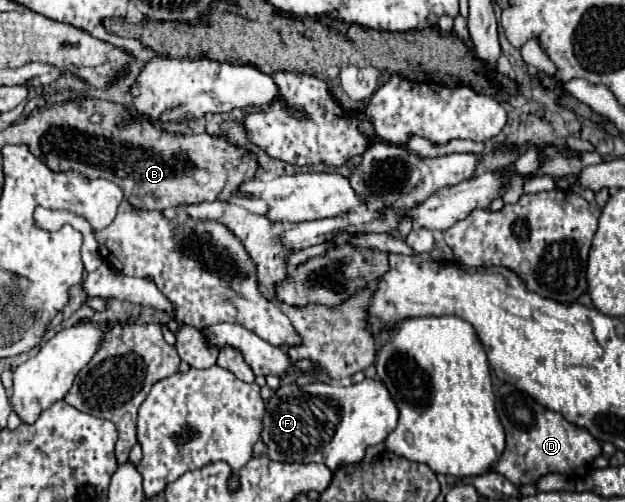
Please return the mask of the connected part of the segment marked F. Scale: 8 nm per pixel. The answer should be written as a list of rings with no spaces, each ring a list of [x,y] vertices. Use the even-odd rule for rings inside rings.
[[[364,379],[362,383],[356,383],[356,385],[350,385],[350,387],[338,387],[338,385],[324,385],[324,383],[308,383],[308,385],[298,385],[298,383],[286,383],[286,385],[280,385],[276,391],[272,391],[270,399],[268,399],[268,405],[266,405],[266,411],[264,411],[264,417],[262,417],[262,433],[260,433],[260,439],[262,443],[266,445],[266,455],[270,461],[278,461],[278,463],[322,463],[326,465],[330,471],[336,471],[344,465],[352,465],[352,463],[360,463],[366,455],[366,449],[370,445],[378,445],[382,443],[388,433],[396,427],[398,423],[398,409],[396,409],[396,403],[392,401],[388,389],[378,381],[378,379]]]

